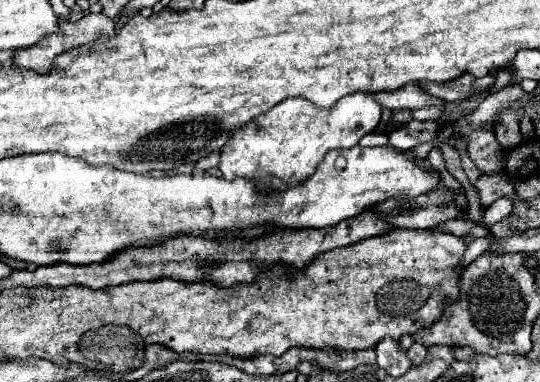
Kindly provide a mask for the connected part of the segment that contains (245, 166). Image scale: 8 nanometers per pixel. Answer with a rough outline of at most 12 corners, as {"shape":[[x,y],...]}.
{"shape":[[373,94],[287,98],[231,134],[225,180],[299,184],[381,120]]}

